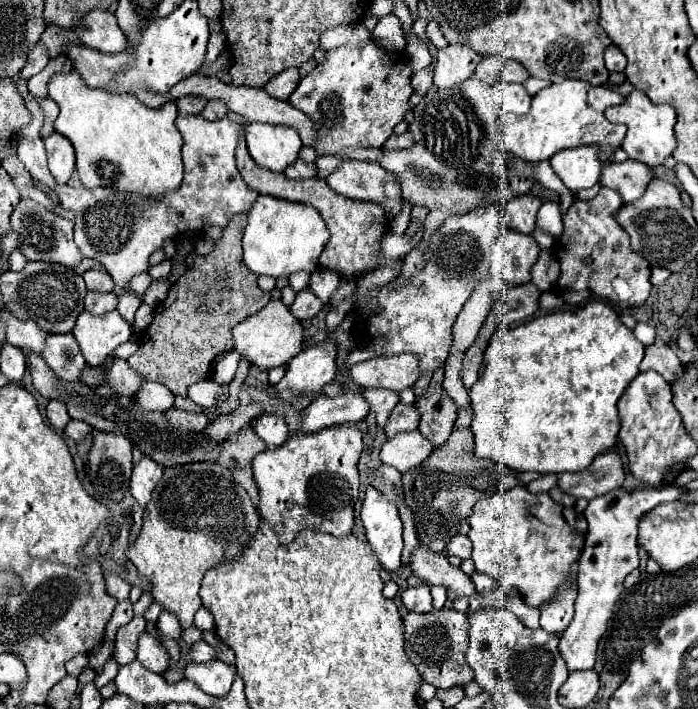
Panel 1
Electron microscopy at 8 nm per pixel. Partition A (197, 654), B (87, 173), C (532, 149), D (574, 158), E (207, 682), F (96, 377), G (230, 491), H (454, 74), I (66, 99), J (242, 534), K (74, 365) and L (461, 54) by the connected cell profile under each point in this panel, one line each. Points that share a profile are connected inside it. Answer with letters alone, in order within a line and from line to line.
A
B I
C
D
E
F
G J
H L
K

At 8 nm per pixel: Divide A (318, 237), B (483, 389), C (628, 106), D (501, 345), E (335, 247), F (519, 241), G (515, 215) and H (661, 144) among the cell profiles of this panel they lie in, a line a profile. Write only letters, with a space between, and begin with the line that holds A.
A
B D
C H
E
F
G

